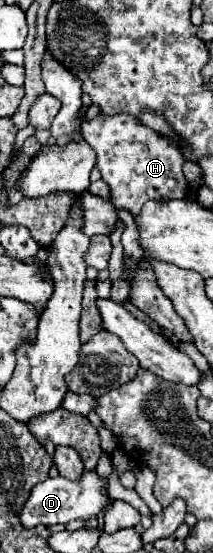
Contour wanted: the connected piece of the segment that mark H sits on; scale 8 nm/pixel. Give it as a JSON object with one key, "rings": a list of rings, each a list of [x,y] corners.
{"rings":[[[99,114],[93,120],[83,120],[81,134],[97,152],[97,168],[103,182],[109,184],[111,204],[115,208],[123,208],[137,216],[141,206],[149,200],[167,202],[187,196],[189,182],[183,176],[183,164],[187,162],[185,156],[169,138],[149,130],[139,122],[139,118],[133,118],[133,114]]]}

